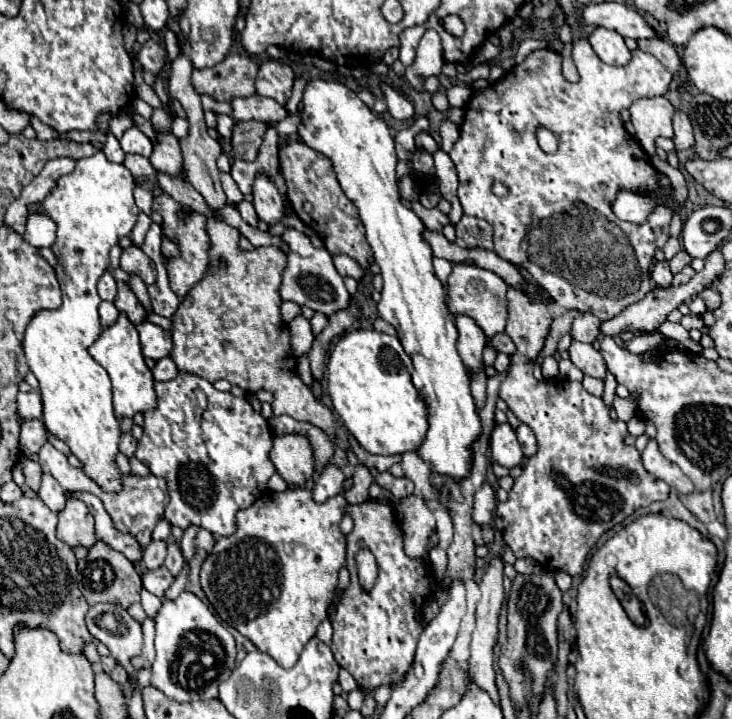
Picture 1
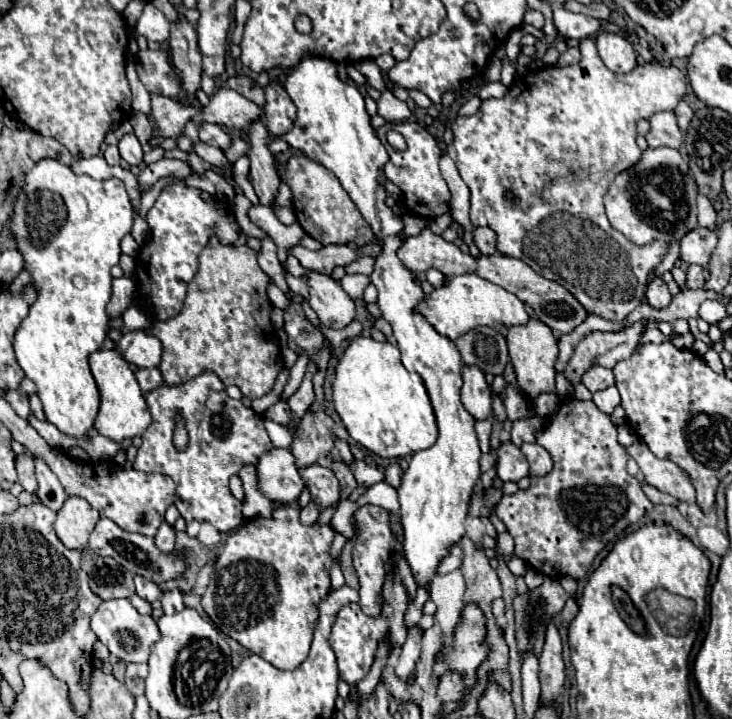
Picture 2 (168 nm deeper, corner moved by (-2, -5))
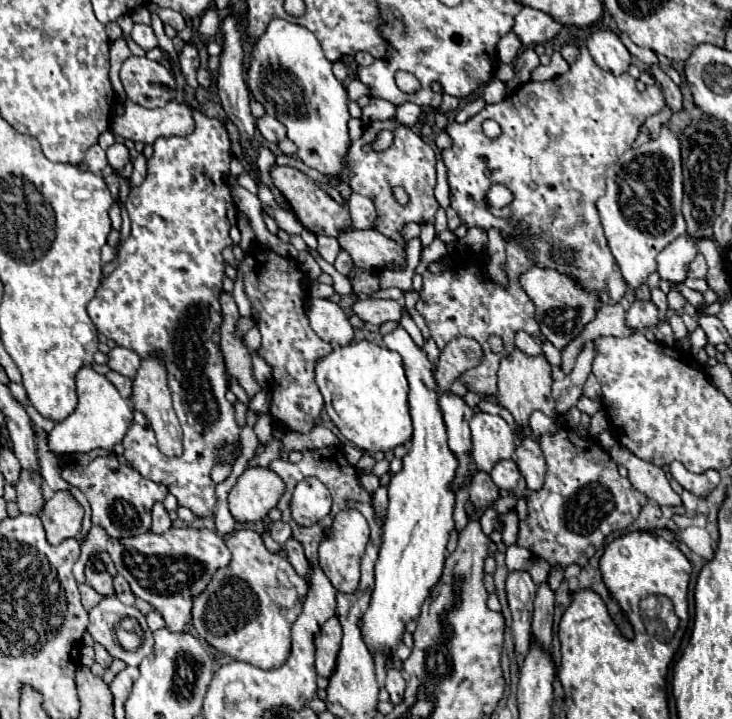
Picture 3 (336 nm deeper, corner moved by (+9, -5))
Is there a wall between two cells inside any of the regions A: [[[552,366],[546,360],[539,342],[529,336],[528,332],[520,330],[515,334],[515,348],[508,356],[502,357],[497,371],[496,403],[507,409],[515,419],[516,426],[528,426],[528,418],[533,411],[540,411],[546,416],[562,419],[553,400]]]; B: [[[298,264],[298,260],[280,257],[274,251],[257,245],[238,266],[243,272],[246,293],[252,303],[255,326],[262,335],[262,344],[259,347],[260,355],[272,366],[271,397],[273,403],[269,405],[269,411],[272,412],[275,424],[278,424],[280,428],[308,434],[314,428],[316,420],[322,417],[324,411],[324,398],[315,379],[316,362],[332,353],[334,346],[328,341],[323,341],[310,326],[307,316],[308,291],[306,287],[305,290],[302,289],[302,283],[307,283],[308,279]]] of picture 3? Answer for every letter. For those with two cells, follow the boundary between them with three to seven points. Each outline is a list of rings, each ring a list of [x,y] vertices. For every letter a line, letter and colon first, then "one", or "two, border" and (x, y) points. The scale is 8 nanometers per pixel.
A: two, border (515, 348), (517, 347), (529, 355), (542, 352)
B: one

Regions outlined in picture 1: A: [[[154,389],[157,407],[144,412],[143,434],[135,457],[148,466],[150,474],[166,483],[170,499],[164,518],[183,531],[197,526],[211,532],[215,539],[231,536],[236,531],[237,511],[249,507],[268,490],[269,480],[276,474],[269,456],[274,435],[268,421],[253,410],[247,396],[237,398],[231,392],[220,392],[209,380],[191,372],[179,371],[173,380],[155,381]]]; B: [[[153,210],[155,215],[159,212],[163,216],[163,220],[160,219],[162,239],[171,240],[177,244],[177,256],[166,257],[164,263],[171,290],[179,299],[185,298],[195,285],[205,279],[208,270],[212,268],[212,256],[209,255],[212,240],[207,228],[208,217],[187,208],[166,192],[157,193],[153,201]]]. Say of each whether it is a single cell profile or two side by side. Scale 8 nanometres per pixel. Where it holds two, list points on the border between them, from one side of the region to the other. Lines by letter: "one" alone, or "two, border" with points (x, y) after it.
A: one
B: one

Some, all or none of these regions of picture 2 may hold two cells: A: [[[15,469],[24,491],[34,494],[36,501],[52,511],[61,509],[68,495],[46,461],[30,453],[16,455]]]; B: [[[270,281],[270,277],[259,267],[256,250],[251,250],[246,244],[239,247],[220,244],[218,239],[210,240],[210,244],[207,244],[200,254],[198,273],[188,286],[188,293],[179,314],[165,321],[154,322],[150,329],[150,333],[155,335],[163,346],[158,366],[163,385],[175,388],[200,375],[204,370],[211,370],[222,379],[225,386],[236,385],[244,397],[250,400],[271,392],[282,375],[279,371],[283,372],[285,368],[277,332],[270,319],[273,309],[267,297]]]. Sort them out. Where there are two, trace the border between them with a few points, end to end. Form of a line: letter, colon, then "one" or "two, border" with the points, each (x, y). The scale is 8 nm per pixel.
A: two, border (34, 456), (34, 477), (37, 483), (35, 494)
B: one

